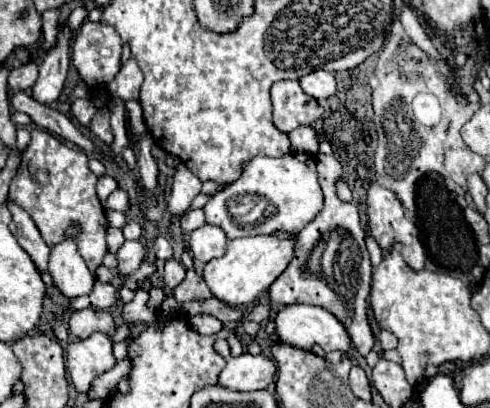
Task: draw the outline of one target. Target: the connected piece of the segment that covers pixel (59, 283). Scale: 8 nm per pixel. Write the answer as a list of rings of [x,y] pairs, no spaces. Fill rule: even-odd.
[[[77,223],[69,225],[69,231],[65,231],[65,239],[57,243],[57,247],[53,247],[49,255],[49,273],[55,287],[65,297],[87,295],[95,285],[95,277],[85,267],[85,261],[77,251],[75,239],[79,233],[81,227],[77,227]]]

